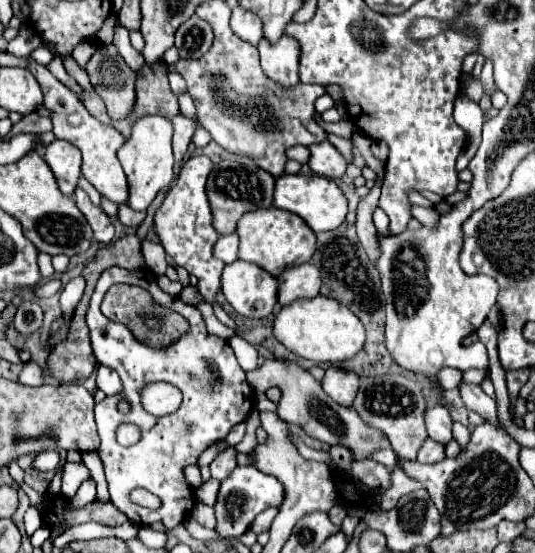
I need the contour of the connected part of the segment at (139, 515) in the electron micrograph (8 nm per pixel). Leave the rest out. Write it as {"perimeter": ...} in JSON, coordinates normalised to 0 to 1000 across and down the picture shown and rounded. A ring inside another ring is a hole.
{"perimeter":[[[226,483],[198,486],[189,495],[189,505],[183,506],[170,535],[163,562],[163,590],[170,602],[170,627],[181,646],[181,656],[200,660],[222,675],[230,689],[226,718],[241,722],[245,729],[245,747],[237,750],[219,743],[219,725],[222,725],[219,718],[196,718],[189,729],[178,732],[178,761],[187,790],[181,819],[196,844],[207,910],[260,953],[301,942],[316,960],[350,939],[364,910],[361,884],[342,863],[342,844],[368,837],[372,819],[387,805],[421,794],[421,787],[436,769],[458,761],[458,754],[473,740],[477,711],[462,696],[458,671],[443,656],[428,620],[413,609],[391,606],[376,562],[368,555],[346,552],[335,537],[316,537],[293,515],[290,494],[279,486],[275,490],[237,490]],[[219,512],[245,512],[275,523],[293,548],[312,552],[323,562],[338,566],[353,580],[353,599],[312,627],[282,627],[275,620],[264,620],[260,613],[252,613],[241,591],[234,591],[230,584],[211,584],[189,564],[189,548],[200,523]],[[290,689],[320,693],[342,711],[338,736],[312,754],[290,754],[275,747],[264,732],[264,703]],[[230,765],[245,765],[260,772],[264,794],[249,808],[226,808],[215,794],[219,776]],[[256,881],[267,881],[286,895],[293,895],[301,902],[301,917],[293,924],[279,924],[264,913],[252,913],[241,902],[241,892]]]}

